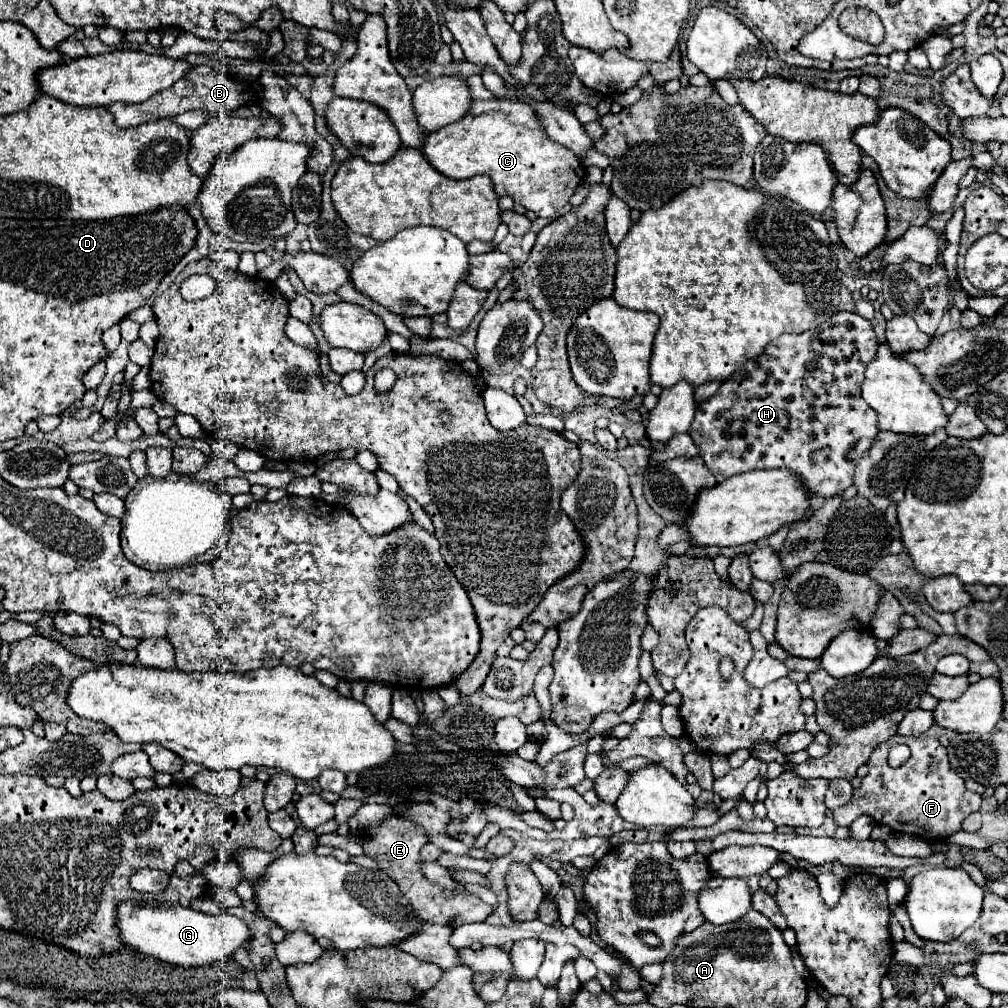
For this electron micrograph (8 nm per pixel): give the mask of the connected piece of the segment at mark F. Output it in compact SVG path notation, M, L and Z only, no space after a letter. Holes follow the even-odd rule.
M894 735L890 741L882 743L868 761L868 775L862 779L862 785L852 791L852 801L844 807L834 809L834 823L838 827L850 827L852 821L860 815L872 817L880 825L888 825L892 831L908 833L922 837L926 841L942 841L960 831L962 821L974 813L980 811L982 797L978 793L972 793L964 787L964 779L950 769L946 747L936 737L900 737ZM904 743L910 747L912 755L910 759L898 767L892 769L888 765L888 751Z

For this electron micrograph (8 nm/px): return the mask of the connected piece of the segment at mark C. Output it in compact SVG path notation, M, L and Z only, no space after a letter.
M514 99L474 101L470 111L454 125L430 133L422 153L438 173L450 179L488 175L500 197L514 197L516 203L534 211L538 217L554 217L568 203L586 173L570 149L546 137L534 111Z

